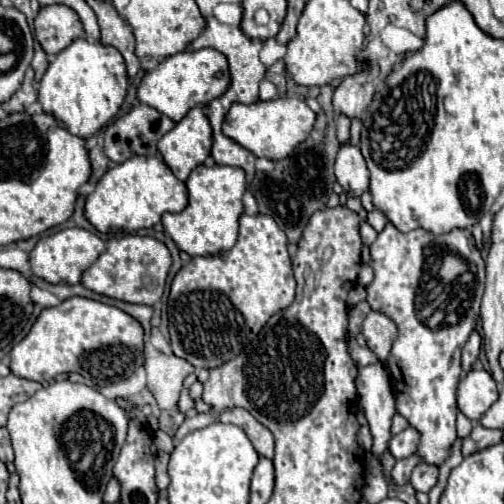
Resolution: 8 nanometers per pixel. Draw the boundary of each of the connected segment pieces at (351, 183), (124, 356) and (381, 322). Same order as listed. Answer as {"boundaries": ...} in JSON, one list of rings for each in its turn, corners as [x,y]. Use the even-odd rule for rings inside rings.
{"boundaries":[[[[348,141],[340,147],[334,173],[338,183],[348,191],[348,195],[360,197],[364,191],[368,191],[368,167],[366,161],[362,159],[358,145],[352,145]]],[[[72,297],[72,299],[62,301],[56,307],[42,309],[42,313],[34,321],[30,333],[18,345],[14,345],[12,351],[8,353],[10,371],[16,377],[40,381],[40,383],[50,381],[60,373],[74,371],[74,373],[80,373],[84,379],[90,379],[96,385],[112,385],[112,383],[118,383],[118,381],[130,377],[138,367],[142,367],[142,363],[144,363],[142,337],[144,337],[144,331],[142,331],[140,323],[134,317],[120,311],[118,307],[104,305],[100,301],[86,299],[86,297]]],[[[370,311],[364,319],[362,335],[366,339],[366,345],[384,363],[388,359],[388,353],[396,335],[396,323],[388,315],[382,315],[380,311]]]]}

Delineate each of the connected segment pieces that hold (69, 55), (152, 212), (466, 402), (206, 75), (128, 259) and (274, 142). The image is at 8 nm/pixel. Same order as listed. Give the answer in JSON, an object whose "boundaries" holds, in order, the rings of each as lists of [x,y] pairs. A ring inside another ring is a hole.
{"boundaries":[[[[74,39],[70,47],[60,51],[48,65],[40,79],[38,101],[44,113],[54,115],[58,123],[66,125],[72,135],[82,139],[94,135],[100,127],[108,125],[120,111],[128,91],[128,73],[118,49],[102,43],[88,43]]],[[[134,155],[130,159],[126,159],[124,163],[114,165],[112,169],[108,169],[102,179],[96,183],[96,189],[86,197],[86,205],[84,205],[84,217],[100,231],[100,233],[110,233],[112,229],[120,229],[124,233],[130,231],[138,231],[138,229],[146,229],[152,227],[156,223],[160,223],[162,213],[170,211],[170,213],[178,213],[188,205],[188,191],[186,185],[174,177],[174,173],[166,167],[166,163],[160,157],[142,157],[142,155]]],[[[486,369],[470,371],[460,379],[458,385],[458,409],[470,419],[480,421],[480,417],[498,399],[498,385]]],[[[198,49],[198,51],[180,51],[166,57],[158,67],[146,71],[138,85],[138,99],[154,107],[156,111],[170,117],[174,123],[182,119],[194,105],[206,105],[212,99],[220,97],[230,85],[230,71],[226,57],[216,49]]],[[[124,234],[106,241],[106,251],[96,259],[92,267],[82,273],[82,285],[94,293],[126,301],[154,305],[164,293],[168,269],[172,265],[170,251],[154,237]]],[[[278,97],[274,101],[256,101],[250,105],[232,103],[224,123],[222,133],[254,153],[256,157],[266,157],[272,161],[288,157],[298,143],[302,143],[314,125],[314,111],[306,105],[304,99],[298,97]]]]}

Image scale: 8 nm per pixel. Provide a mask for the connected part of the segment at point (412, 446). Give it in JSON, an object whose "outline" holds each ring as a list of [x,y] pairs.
{"outline":[[[408,427],[408,429],[404,429],[402,433],[394,435],[394,437],[390,439],[388,447],[390,447],[390,451],[392,451],[392,455],[394,455],[396,459],[404,459],[404,457],[410,457],[412,453],[416,453],[418,443],[420,443],[418,431],[416,431],[414,427]]]}

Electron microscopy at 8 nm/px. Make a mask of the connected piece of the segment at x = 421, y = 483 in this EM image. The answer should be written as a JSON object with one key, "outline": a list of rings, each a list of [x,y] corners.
{"outline":[[[420,463],[414,471],[412,471],[412,477],[410,477],[410,483],[416,491],[422,491],[422,493],[428,493],[438,481],[438,467],[430,465],[430,463]]]}

